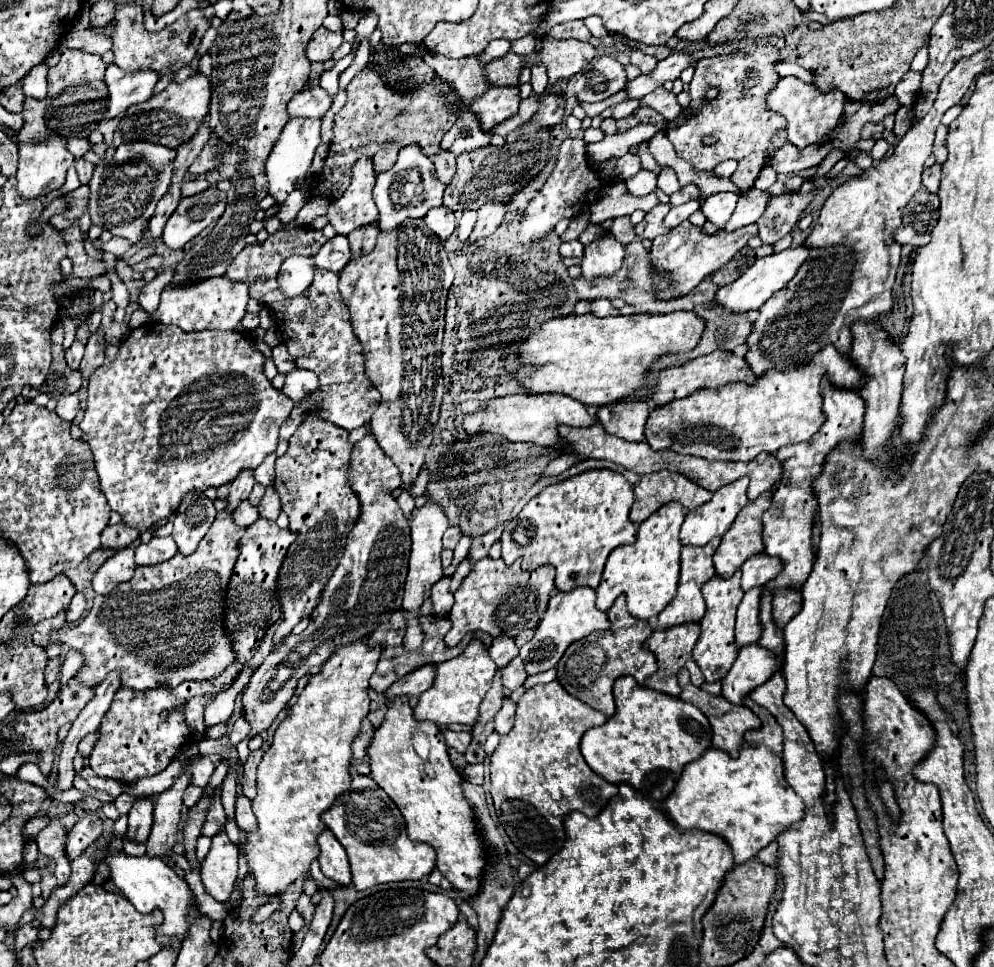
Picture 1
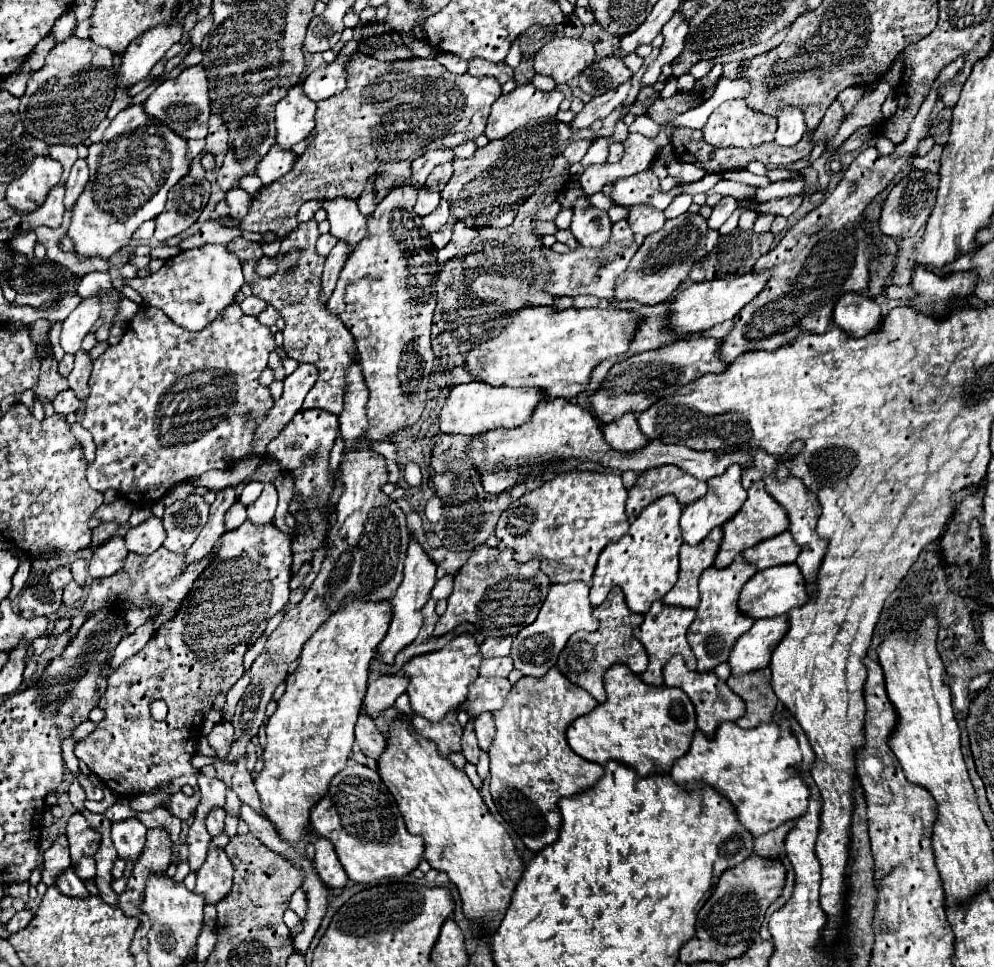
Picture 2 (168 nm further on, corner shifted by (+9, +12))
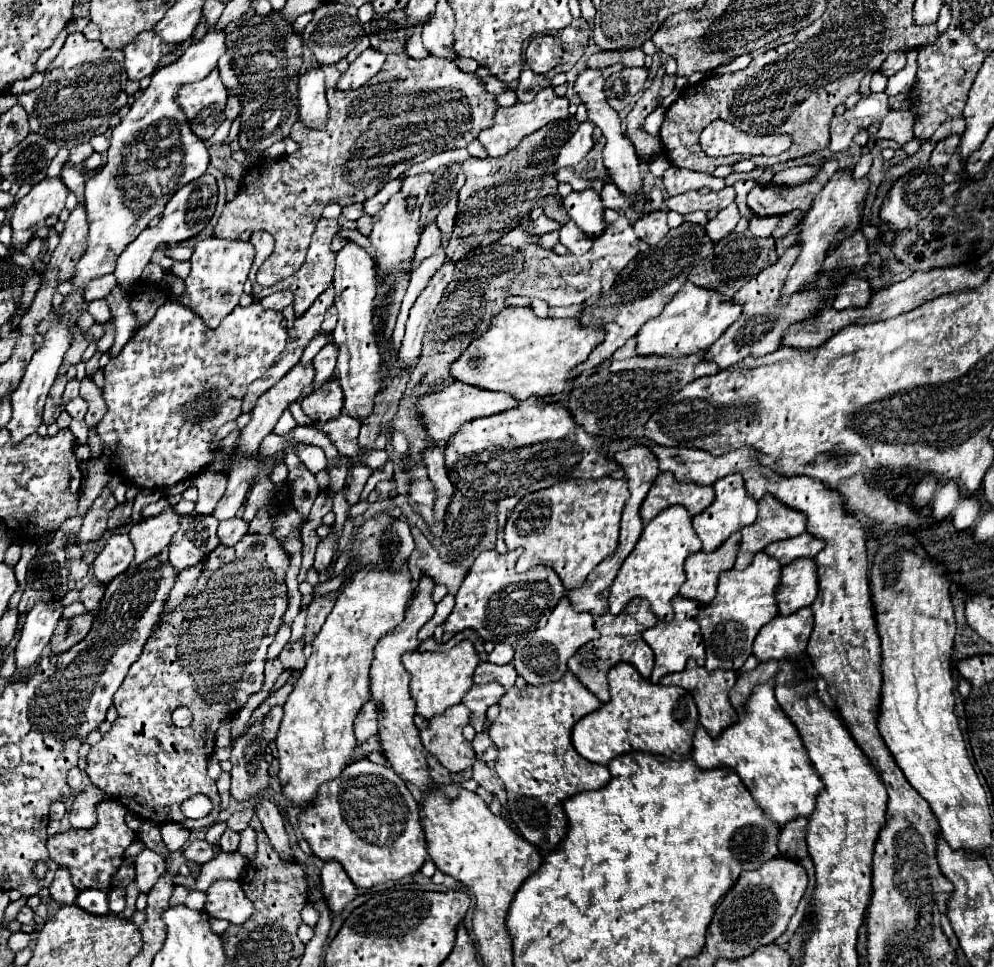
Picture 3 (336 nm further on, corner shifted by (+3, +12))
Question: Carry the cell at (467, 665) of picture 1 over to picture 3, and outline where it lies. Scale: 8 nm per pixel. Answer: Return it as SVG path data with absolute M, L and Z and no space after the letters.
M471 640L459 642L449 652L407 652L403 656L403 666L411 674L409 688L413 700L417 702L417 714L421 714L425 720L431 720L433 716L439 716L447 708L459 704L473 686L473 672L479 662L481 658Z

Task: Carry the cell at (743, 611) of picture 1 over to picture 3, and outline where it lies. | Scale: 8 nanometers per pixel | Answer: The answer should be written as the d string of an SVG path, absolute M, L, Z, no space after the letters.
M799 558L781 570L781 580L775 592L781 616L789 616L799 608L811 606L817 596L817 576L813 576L813 560Z

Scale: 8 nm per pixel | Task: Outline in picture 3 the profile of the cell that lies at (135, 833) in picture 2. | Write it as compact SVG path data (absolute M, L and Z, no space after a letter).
M147 846L135 856L133 864L135 864L135 880L141 892L149 892L153 880L157 880L157 876L161 876L161 872L165 870L165 860L161 860L161 856L149 850Z

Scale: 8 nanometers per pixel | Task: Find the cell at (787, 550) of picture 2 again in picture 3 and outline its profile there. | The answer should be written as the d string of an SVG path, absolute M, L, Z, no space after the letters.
M807 532L795 536L795 538L787 538L787 540L779 540L773 542L765 548L765 552L769 556L773 556L775 560L779 560L783 566L791 564L797 558L813 558L821 552L825 544L813 536L807 536Z

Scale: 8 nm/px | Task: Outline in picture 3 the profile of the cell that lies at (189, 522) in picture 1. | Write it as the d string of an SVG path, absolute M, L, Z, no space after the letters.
M181 516L177 534L169 544L169 562L175 570L189 568L207 556L217 544L217 518L205 516Z

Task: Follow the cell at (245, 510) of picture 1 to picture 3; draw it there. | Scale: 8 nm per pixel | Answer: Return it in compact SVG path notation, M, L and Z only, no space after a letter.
M235 516L235 518L229 518L229 520L223 520L219 522L219 530L217 530L217 536L223 544L227 546L233 546L241 540L243 534L247 534L249 530L249 522L245 522L243 518Z

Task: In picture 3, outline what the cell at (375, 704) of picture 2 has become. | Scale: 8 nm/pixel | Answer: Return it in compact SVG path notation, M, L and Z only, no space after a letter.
M367 700L357 718L355 718L355 736L357 736L357 742L365 742L367 738L375 736L379 732L379 714L381 714L381 708L377 706L377 702L373 700Z

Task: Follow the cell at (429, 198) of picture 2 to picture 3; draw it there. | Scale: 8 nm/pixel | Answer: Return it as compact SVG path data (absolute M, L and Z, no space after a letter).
M429 222L425 224L423 228L423 234L421 234L421 242L417 246L417 252L415 252L415 258L421 262L425 258L429 258L441 244L441 230L437 228L435 222Z

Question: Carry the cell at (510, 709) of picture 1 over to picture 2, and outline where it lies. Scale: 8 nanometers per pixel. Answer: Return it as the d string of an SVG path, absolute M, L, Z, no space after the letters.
M483 712L475 718L475 734L477 734L481 750L487 752L493 736L495 736L495 724L493 724L493 714L491 712Z

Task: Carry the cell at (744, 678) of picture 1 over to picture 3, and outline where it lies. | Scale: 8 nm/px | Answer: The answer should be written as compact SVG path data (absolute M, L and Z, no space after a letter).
M801 608L793 616L775 616L765 624L755 642L753 656L759 662L781 660L783 656L801 656L805 652L809 636L813 632L813 612L811 608Z

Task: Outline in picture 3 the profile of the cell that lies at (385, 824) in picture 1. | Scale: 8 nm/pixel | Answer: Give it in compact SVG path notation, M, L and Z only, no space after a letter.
M367 758L351 762L337 780L321 786L317 804L299 816L299 828L313 854L321 860L337 860L357 888L371 888L387 880L401 880L405 876L411 876L419 872L427 858L427 842L419 824L419 806L415 798L391 768L373 764Z

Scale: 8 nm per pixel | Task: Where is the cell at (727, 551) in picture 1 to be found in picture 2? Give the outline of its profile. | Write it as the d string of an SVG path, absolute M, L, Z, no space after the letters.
M763 480L755 482L751 488L749 488L749 498L747 502L743 504L743 508L739 510L739 514L735 518L731 518L729 522L723 524L723 530L725 530L725 536L723 536L723 546L715 558L715 568L727 568L735 554L767 540L767 538L773 538L773 536L779 536L781 532L785 532L789 528L789 520L787 520L787 510L783 510L783 506L771 498L771 494L767 494L765 490L765 484Z

